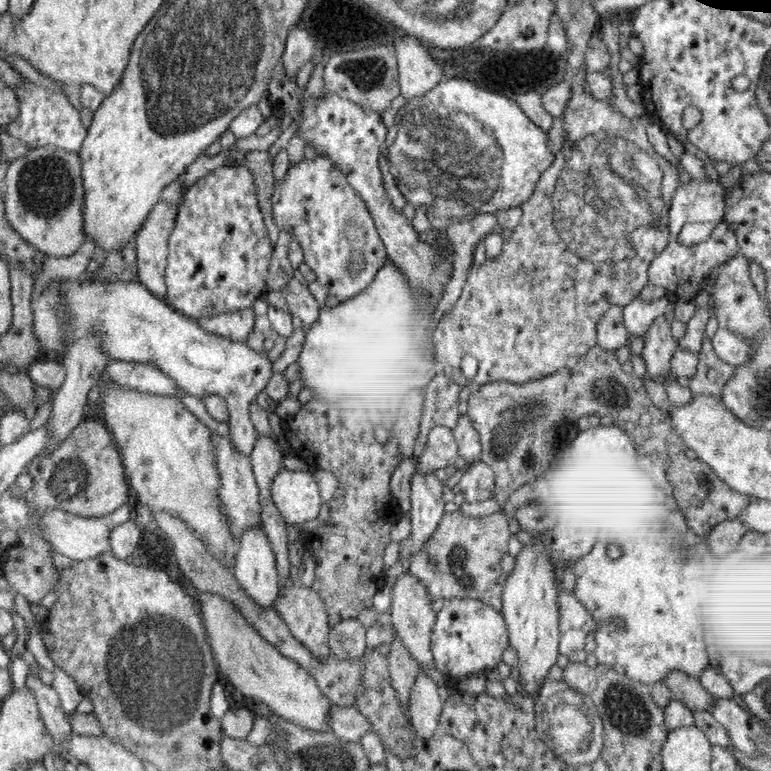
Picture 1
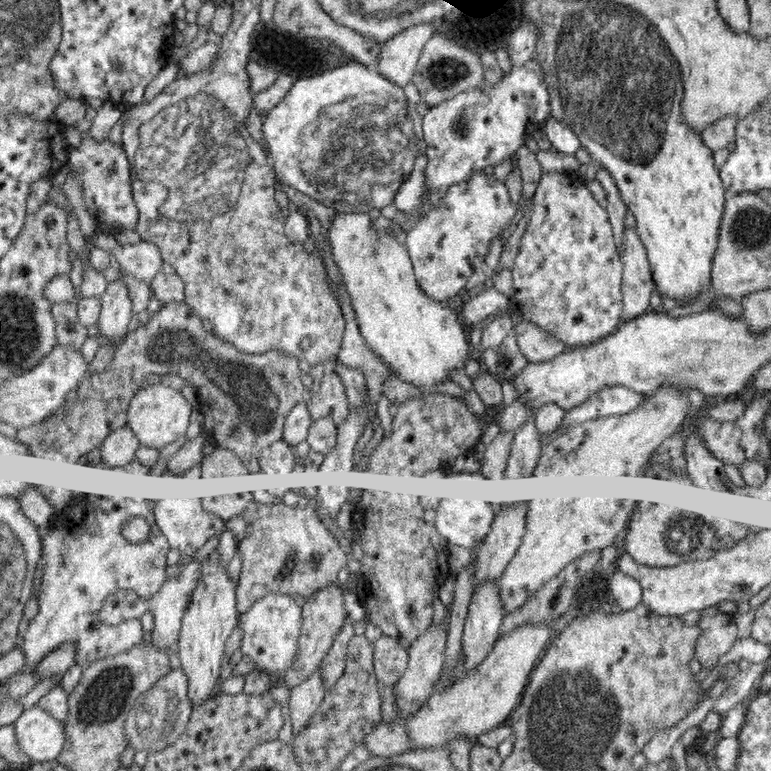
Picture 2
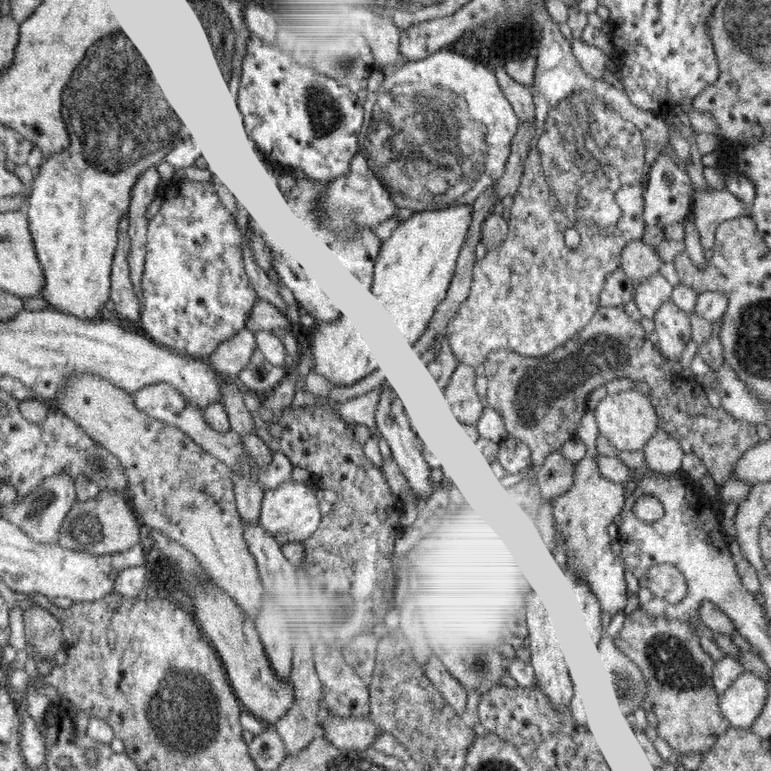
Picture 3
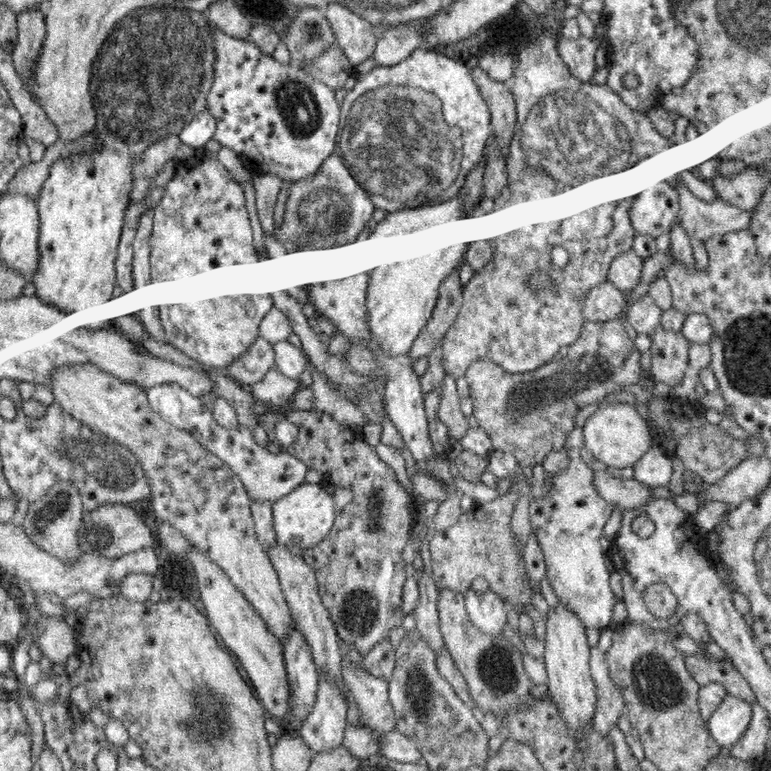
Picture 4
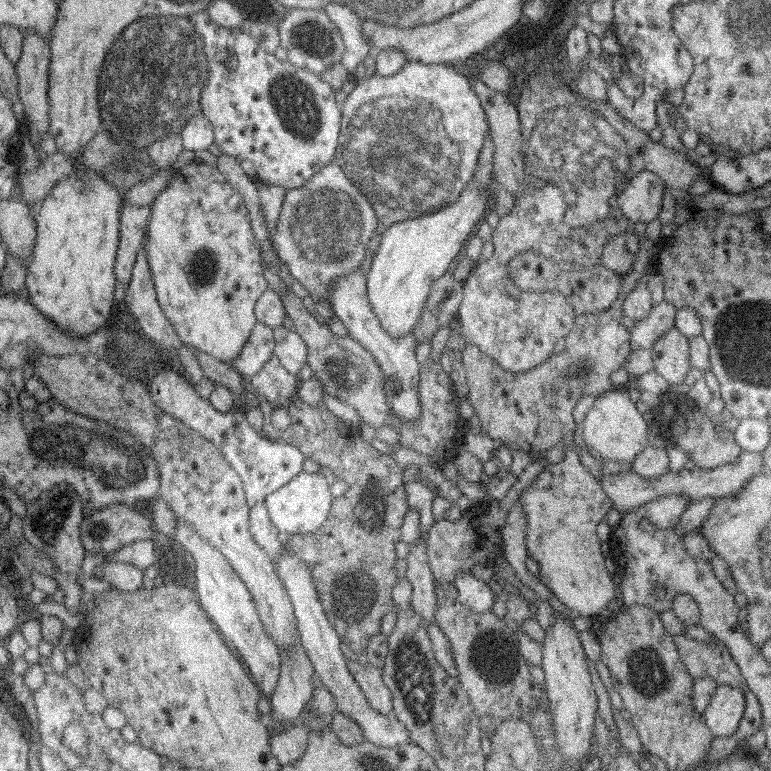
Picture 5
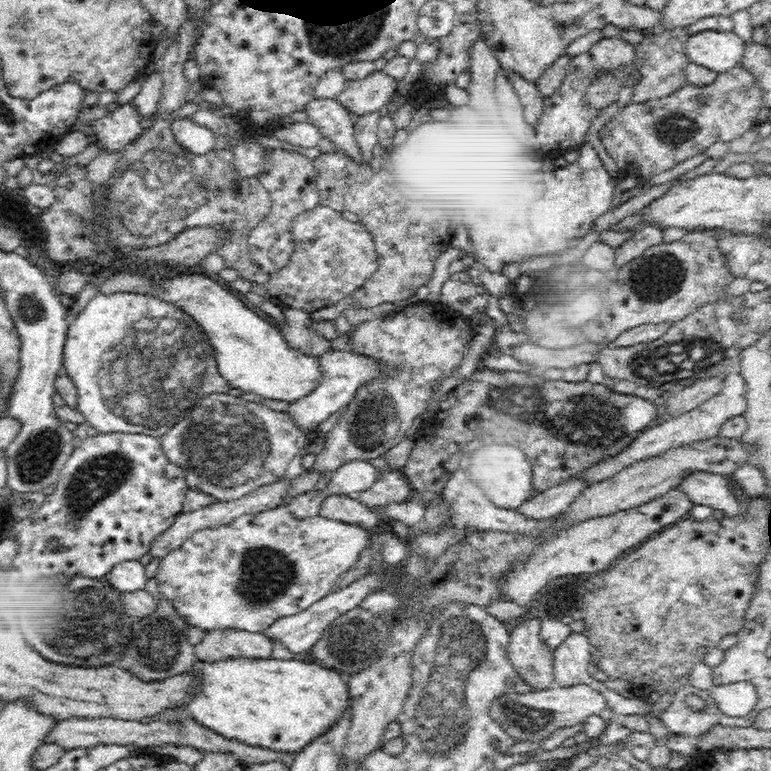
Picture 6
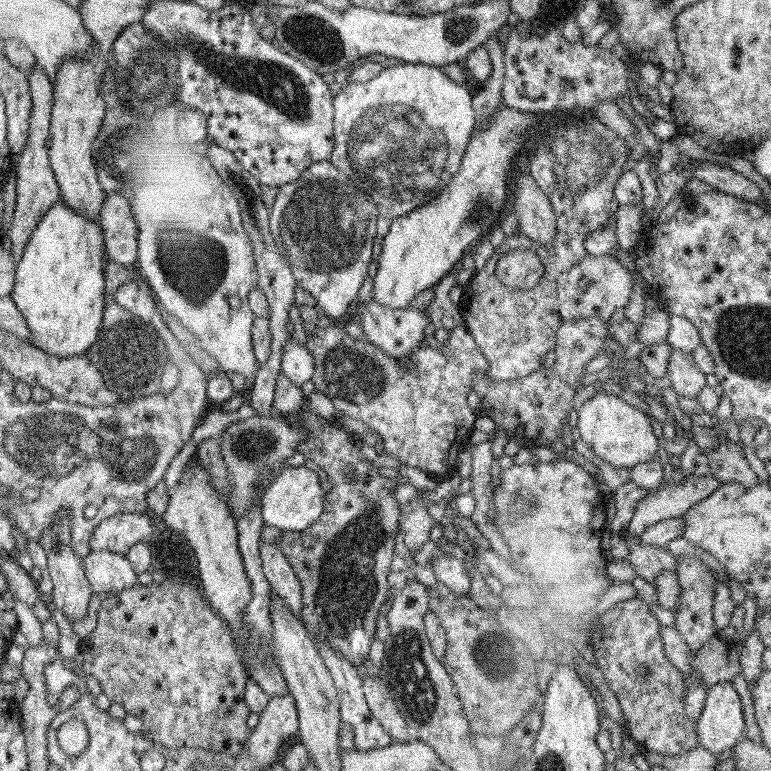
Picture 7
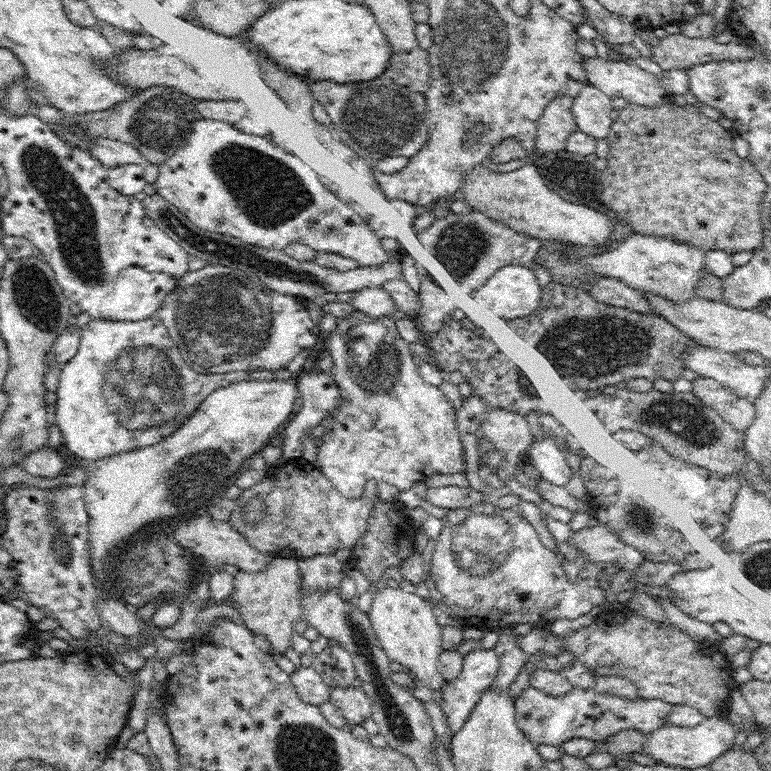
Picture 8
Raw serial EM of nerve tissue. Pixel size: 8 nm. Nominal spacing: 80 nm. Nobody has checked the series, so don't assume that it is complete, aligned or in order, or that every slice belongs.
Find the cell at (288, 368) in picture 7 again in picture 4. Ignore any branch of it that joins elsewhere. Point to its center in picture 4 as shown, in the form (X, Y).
(288, 359)

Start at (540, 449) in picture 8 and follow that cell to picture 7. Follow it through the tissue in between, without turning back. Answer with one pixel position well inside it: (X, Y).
(454, 574)

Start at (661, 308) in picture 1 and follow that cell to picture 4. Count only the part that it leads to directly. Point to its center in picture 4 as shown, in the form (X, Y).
(625, 272)

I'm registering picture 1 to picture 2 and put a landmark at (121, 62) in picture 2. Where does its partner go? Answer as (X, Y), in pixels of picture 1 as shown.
(689, 110)

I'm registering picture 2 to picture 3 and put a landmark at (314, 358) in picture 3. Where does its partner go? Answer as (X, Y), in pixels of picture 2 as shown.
(447, 342)

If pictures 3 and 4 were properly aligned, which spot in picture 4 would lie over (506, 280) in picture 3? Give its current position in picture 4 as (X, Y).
(490, 298)

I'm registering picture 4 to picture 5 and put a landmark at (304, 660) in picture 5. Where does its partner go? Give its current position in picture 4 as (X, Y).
(309, 677)

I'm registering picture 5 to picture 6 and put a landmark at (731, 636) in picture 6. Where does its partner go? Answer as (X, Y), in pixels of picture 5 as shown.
(137, 732)

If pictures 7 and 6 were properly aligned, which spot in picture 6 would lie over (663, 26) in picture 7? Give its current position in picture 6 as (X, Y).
(27, 106)

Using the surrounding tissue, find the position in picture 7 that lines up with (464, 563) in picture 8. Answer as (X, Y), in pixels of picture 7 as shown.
(544, 487)

